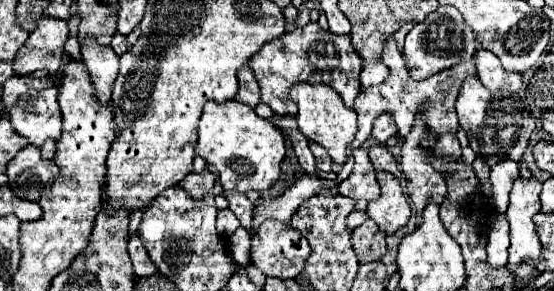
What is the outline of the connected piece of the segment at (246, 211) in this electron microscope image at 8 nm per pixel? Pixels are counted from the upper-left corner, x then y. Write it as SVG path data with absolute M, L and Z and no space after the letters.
M222 189L220 193L228 199L228 207L230 207L232 213L238 217L240 225L248 229L248 227L250 227L250 211L254 211L254 205L248 201L248 197L246 197L244 193L226 191L226 189Z

